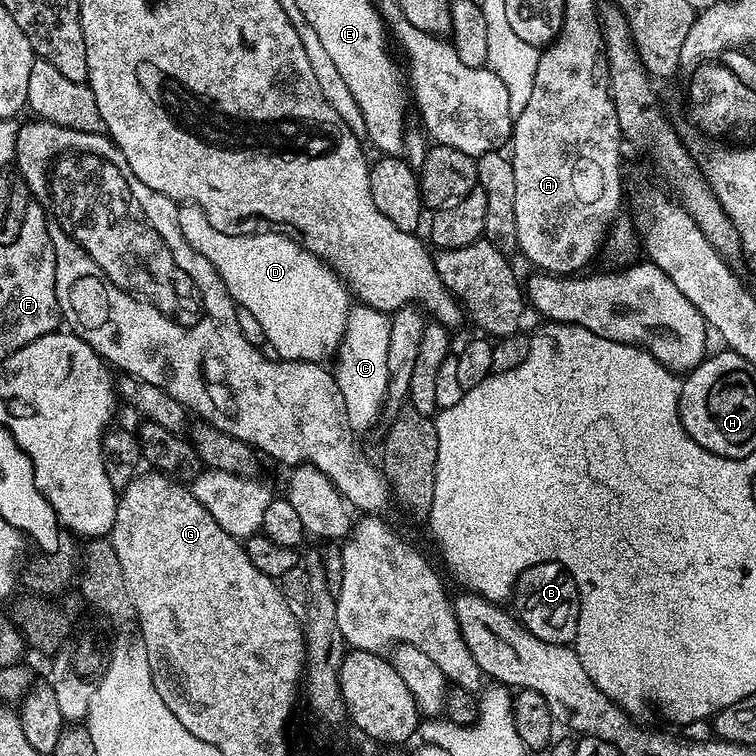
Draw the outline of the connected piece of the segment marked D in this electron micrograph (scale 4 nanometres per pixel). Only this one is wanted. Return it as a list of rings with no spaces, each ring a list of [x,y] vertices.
[[[196,204],[179,205],[178,226],[182,226],[182,238],[186,238],[193,250],[202,254],[202,258],[218,270],[226,290],[237,305],[258,318],[267,347],[272,347],[271,351],[279,359],[328,362],[337,355],[347,329],[350,293],[347,284],[329,264],[318,260],[313,252],[307,252],[291,236],[284,236],[278,230],[261,230],[253,236],[222,234],[222,230],[214,230],[214,226],[210,226],[210,218],[206,218],[204,211]]]

